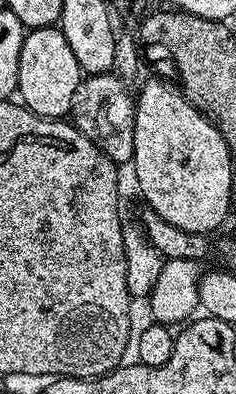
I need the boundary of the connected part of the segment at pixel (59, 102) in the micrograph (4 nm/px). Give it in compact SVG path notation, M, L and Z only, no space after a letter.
M60 27L34 28L26 31L23 50L19 54L17 92L20 103L37 116L65 116L73 111L73 100L83 83L83 73L67 38Z

